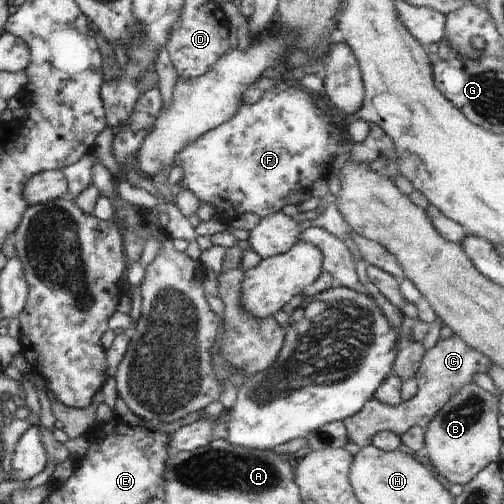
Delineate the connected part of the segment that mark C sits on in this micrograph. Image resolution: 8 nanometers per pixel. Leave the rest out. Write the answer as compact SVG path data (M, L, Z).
M458 335L439 340L435 346L424 353L420 368L415 376L417 393L414 398L402 401L398 406L382 404L377 398L372 398L356 414L343 420L348 440L360 446L371 444L372 437L382 431L404 434L412 427L424 427L438 414L438 411L448 402L454 393L473 381L474 374L487 373L492 361L481 352L470 348Z

